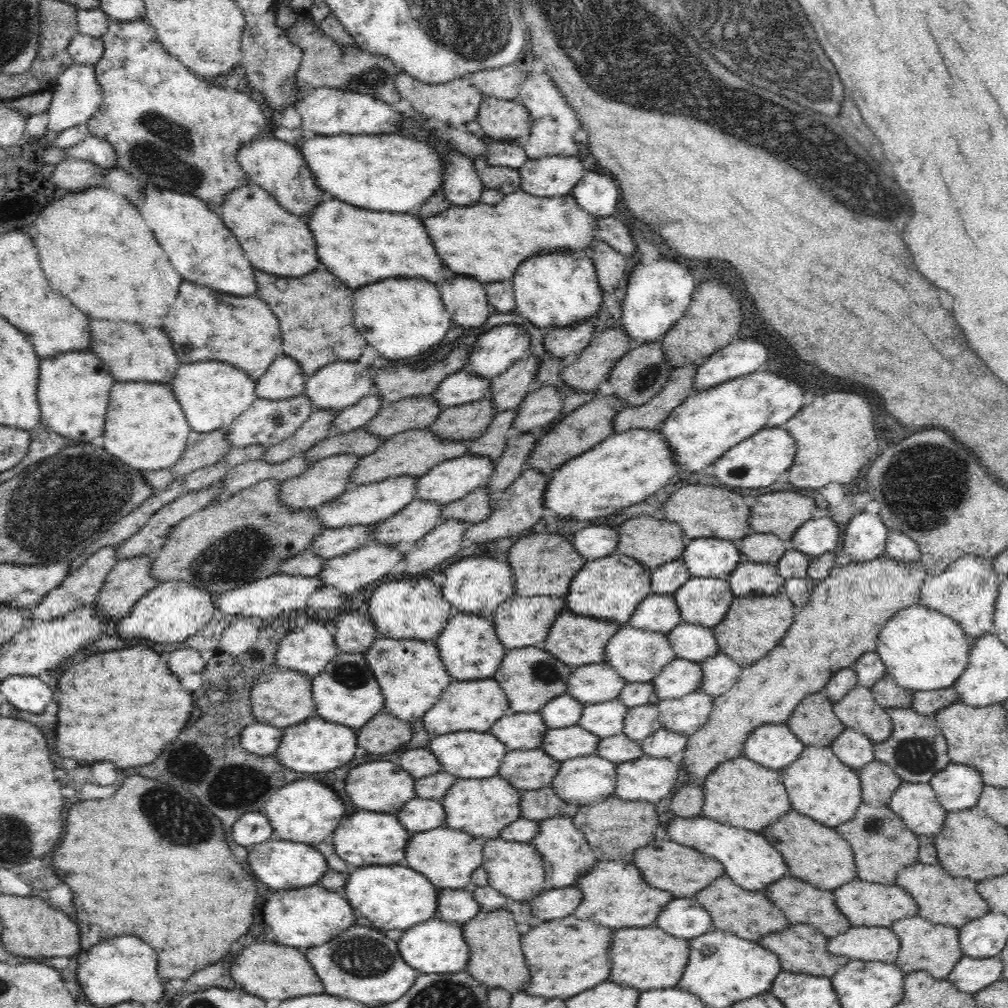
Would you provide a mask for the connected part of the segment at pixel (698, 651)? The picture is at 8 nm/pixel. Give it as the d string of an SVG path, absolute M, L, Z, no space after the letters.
M682 622L666 635L678 658L700 663L720 652L711 627Z

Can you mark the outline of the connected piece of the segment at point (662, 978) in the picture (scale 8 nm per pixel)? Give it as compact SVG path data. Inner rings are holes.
M655 925L624 928L612 932L612 946L608 956L608 980L639 991L665 989L676 987L682 980L690 958L690 942L684 938L674 937Z

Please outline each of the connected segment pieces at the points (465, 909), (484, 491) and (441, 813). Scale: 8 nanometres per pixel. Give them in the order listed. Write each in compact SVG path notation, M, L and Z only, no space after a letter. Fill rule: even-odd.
M470 887L439 889L436 916L441 921L463 925L480 910L481 906L476 902Z
M488 483L480 486L464 498L442 506L442 518L445 520L460 520L461 522L482 522L492 514L491 496L489 496Z
M412 798L396 812L402 826L410 832L426 832L445 824L446 813L441 800Z

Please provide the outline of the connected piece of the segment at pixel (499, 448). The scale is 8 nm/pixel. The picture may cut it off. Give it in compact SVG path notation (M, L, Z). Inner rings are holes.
M518 408L497 411L486 432L468 443L468 453L484 455L494 463L498 462L506 446L506 434L512 428L512 422L518 416L518 412Z

